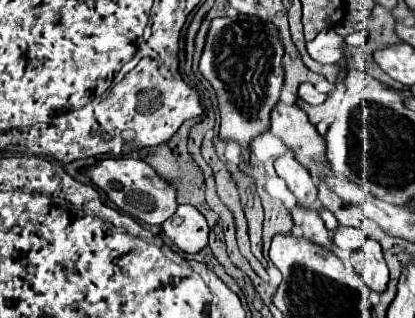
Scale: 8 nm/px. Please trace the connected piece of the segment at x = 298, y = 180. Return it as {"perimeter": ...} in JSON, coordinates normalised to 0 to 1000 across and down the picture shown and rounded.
{"perimeter":[[[694,469],[680,500],[665,506],[665,544],[694,575],[699,601],[713,613],[718,645],[747,651],[761,632],[761,575],[752,550],[742,550],[742,531],[713,506],[708,481]]]}

